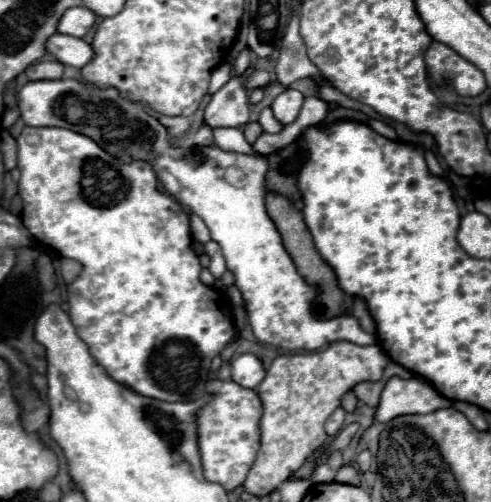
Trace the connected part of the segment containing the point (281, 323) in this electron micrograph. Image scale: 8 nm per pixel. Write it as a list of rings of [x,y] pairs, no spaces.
[[[37,80],[27,82],[19,90],[19,112],[21,120],[27,126],[57,126],[67,128],[73,132],[79,132],[91,140],[95,140],[107,154],[115,156],[123,164],[131,162],[147,162],[151,164],[153,172],[157,174],[159,182],[163,184],[165,192],[173,196],[179,204],[187,206],[193,214],[197,214],[205,226],[211,232],[211,240],[219,242],[227,270],[235,276],[235,286],[243,292],[243,298],[247,300],[247,316],[253,328],[255,338],[261,342],[279,346],[283,350],[317,350],[321,346],[327,346],[337,340],[347,340],[353,344],[377,344],[377,338],[361,330],[357,318],[353,316],[337,316],[331,320],[315,320],[311,318],[311,300],[315,298],[317,290],[311,288],[295,270],[295,264],[291,256],[287,256],[287,250],[281,244],[281,236],[271,222],[271,218],[265,212],[265,174],[267,174],[267,158],[261,156],[245,156],[237,152],[221,150],[219,146],[175,146],[175,138],[169,136],[167,128],[153,116],[149,116],[141,104],[123,98],[117,88],[99,88],[95,84],[87,84],[83,80]]]

